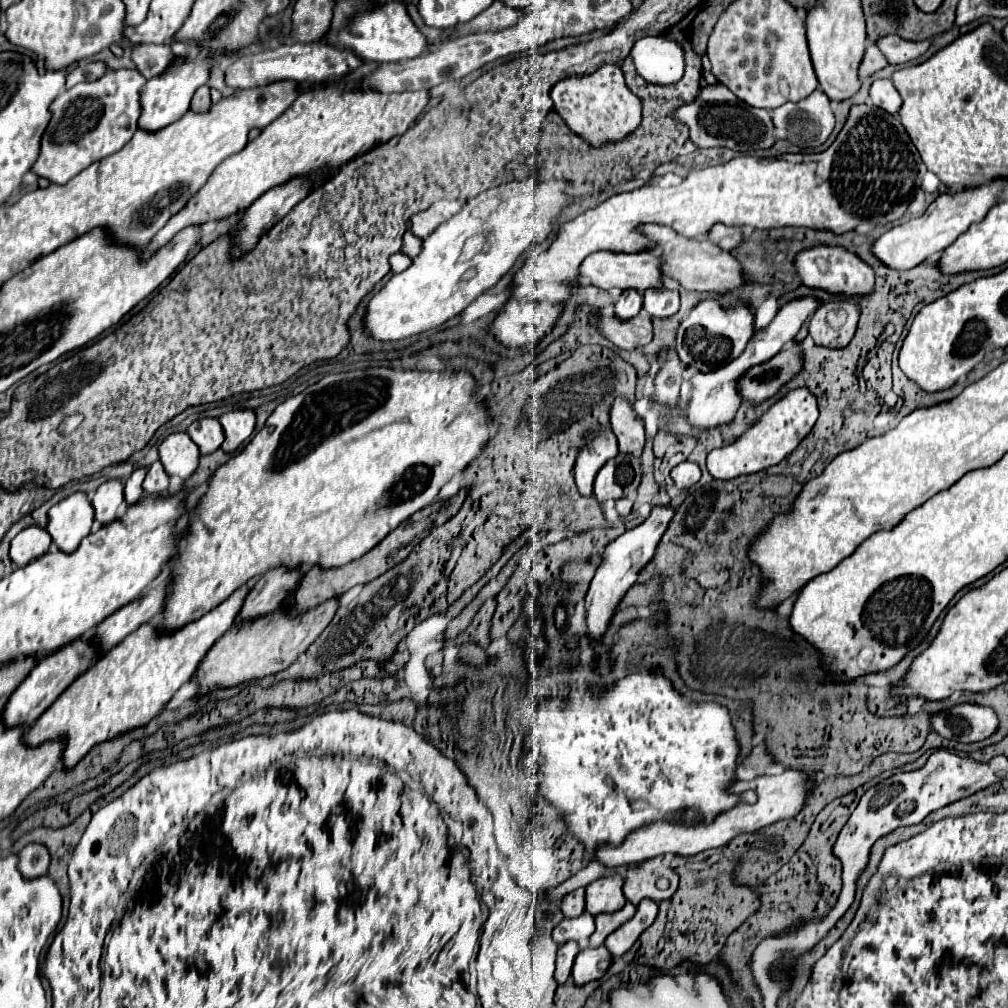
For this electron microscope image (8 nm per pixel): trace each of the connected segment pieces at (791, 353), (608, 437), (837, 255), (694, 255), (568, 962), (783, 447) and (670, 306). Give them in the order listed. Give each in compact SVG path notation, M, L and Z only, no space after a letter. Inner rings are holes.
M793 341L769 361L755 365L737 379L737 391L743 401L763 403L779 393L779 389L803 371L805 341Z
M603 421L603 429L595 433L579 451L575 465L575 483L579 493L585 497L593 495L593 481L599 469L613 457L617 457L617 439L613 437L607 421Z
M813 245L803 249L795 255L793 265L797 269L799 279L817 289L825 289L829 293L845 293L845 295L867 295L873 289L875 273L871 265L867 265L859 255L843 249L843 247L829 247L829 245Z
M639 225L637 231L653 241L653 251L657 251L661 259L661 271L677 279L685 289L727 293L743 283L743 267L739 265L739 261L731 253L719 249L707 239L703 241L687 239L677 235L671 227L663 227L663 225Z
M567 941L565 945L559 947L557 951L557 969L555 969L555 981L557 983L565 983L567 977L571 975L571 967L573 961L579 953L579 945L575 941Z
M805 387L793 389L781 401L777 401L773 407L769 407L763 413L763 417L749 431L745 431L735 443L713 449L707 455L707 469L715 479L733 479L739 475L757 473L761 469L777 465L791 451L795 451L795 447L809 435L817 417L819 417L817 399Z
M647 289L643 293L643 309L651 317L671 317L679 309L679 291L675 291L675 289Z

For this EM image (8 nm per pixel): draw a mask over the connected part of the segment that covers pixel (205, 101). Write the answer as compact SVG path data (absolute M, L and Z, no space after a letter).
M203 85L203 87L199 87L199 89L195 91L193 101L191 101L191 109L195 109L195 111L205 111L205 109L209 109L209 105L211 105L209 87Z

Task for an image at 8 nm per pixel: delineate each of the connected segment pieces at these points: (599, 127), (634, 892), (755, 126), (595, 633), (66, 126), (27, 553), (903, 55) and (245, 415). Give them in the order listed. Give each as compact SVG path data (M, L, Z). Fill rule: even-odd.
M601 65L591 75L575 75L561 79L551 89L551 99L555 103L555 111L565 119L571 131L581 133L591 145L601 145L603 141L620 141L641 121L641 101L635 93L629 91L623 79L623 71L619 65Z
M655 857L627 871L623 893L633 905L639 905L639 901L645 897L659 903L663 899L669 899L677 891L677 883L679 883L679 877L675 875L675 871L671 867L665 867L661 863L661 857ZM659 879L667 879L669 887L661 889L657 885Z
M723 83L701 87L699 95L693 101L673 109L673 119L689 129L689 139L697 147L727 147L733 151L753 151L767 149L775 143L775 127L771 123L769 111L747 105Z
M655 507L651 511L651 515L637 527L625 531L621 537L617 537L615 541L611 541L605 551L601 553L601 565L595 571L595 577L589 585L587 597L585 597L585 607L587 607L587 633L593 639L599 639L605 629L607 623L615 611L615 607L619 607L625 591L637 581L639 573L643 571L643 567L651 561L655 547L661 539L661 535L665 533L669 521L673 517L673 509L671 507Z
M137 69L107 71L101 79L79 83L63 91L51 103L51 125L43 135L43 145L33 171L53 183L67 183L93 161L99 161L131 141L141 117L141 89L147 79Z
M31 525L27 529L23 529L13 541L11 541L11 559L23 567L27 565L31 559L41 557L43 553L49 551L51 545L51 537L43 527Z
M885 35L877 41L879 51L887 57L889 63L901 65L917 59L921 53L927 51L929 41L905 41L899 35Z
M253 409L227 411L219 417L219 421L225 431L225 441L221 449L227 453L233 453L255 431L255 411Z

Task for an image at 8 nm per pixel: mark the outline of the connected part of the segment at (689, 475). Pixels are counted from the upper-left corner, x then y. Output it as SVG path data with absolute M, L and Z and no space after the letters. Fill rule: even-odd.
M683 461L677 467L673 467L673 471L671 471L671 479L675 481L677 487L689 489L691 485L695 485L699 481L699 477L701 477L701 469L697 463L691 463L691 461Z

